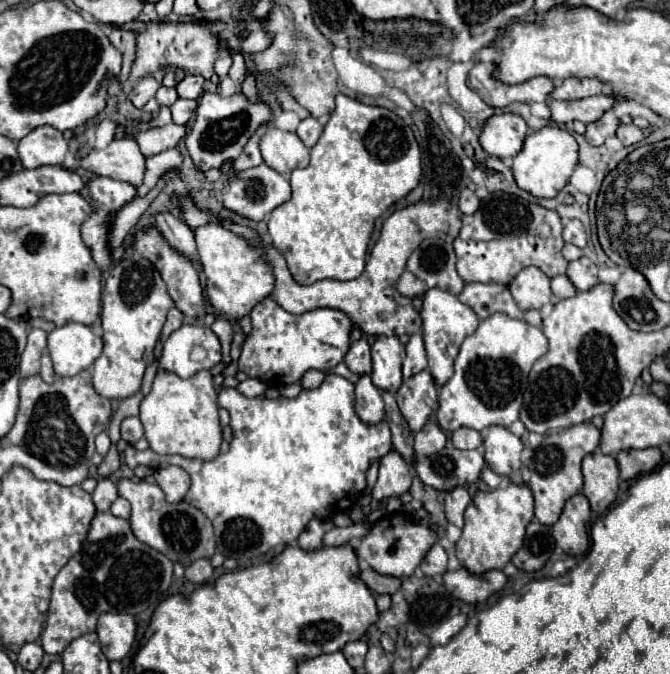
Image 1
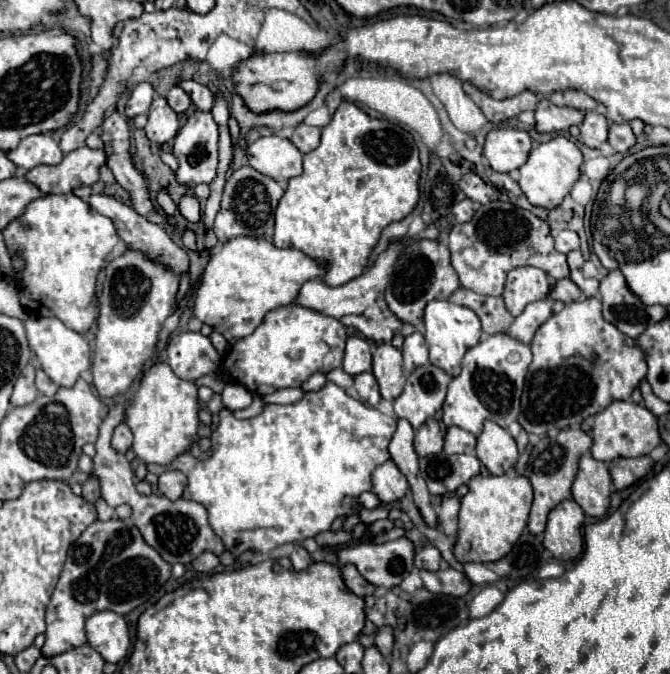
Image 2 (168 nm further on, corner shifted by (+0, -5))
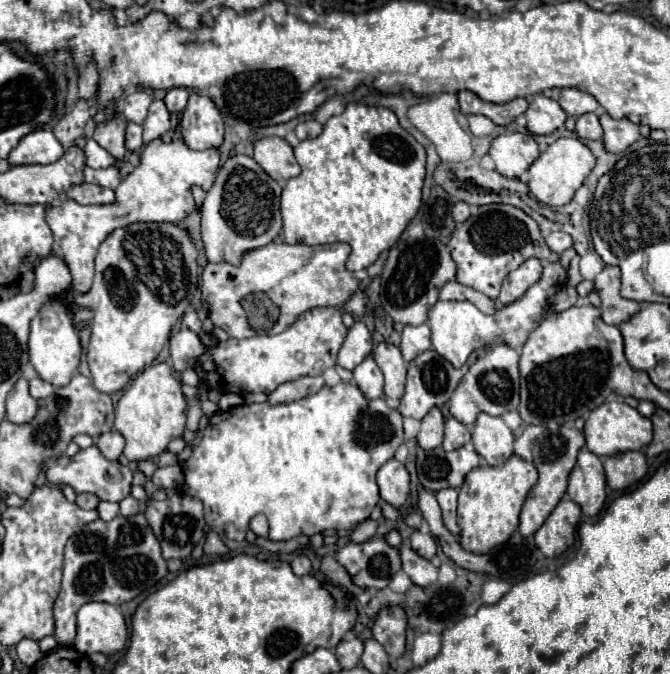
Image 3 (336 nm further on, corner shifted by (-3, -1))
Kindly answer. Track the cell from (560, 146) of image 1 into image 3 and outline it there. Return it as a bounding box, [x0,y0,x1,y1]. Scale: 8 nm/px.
[528,138,596,206]

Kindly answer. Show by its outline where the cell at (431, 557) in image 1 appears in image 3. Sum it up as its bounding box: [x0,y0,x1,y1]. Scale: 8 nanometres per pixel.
[410,532,436,560]

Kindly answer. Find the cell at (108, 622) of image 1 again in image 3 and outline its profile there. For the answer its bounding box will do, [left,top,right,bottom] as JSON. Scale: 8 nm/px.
[74,602,129,656]

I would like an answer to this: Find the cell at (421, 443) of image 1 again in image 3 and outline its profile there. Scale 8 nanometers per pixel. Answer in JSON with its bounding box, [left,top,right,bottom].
[416,408,444,450]

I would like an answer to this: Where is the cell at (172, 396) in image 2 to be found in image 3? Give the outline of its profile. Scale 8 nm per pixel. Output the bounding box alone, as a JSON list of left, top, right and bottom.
[114,362,188,460]

